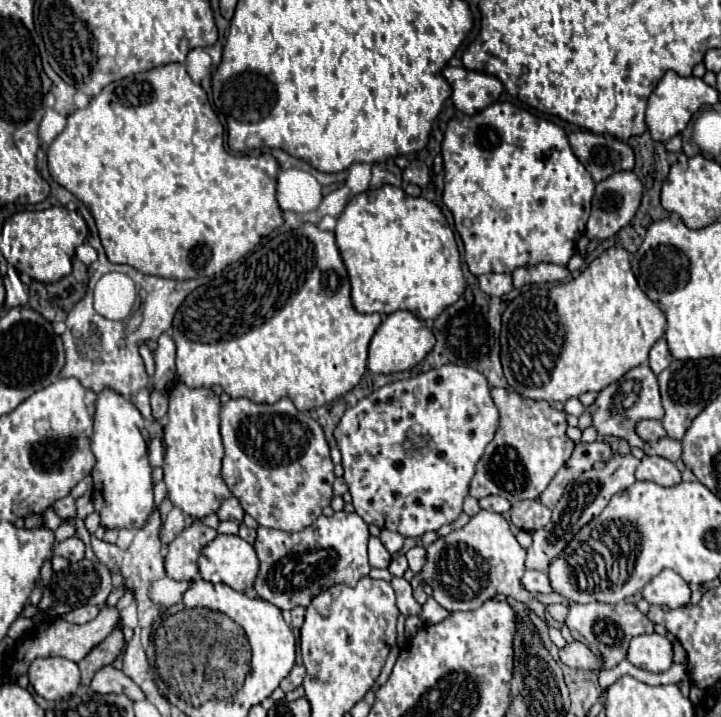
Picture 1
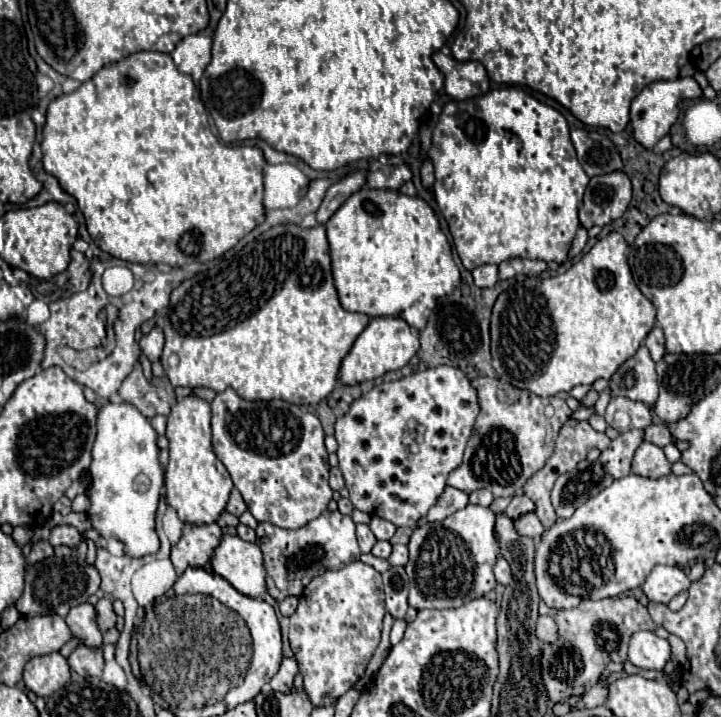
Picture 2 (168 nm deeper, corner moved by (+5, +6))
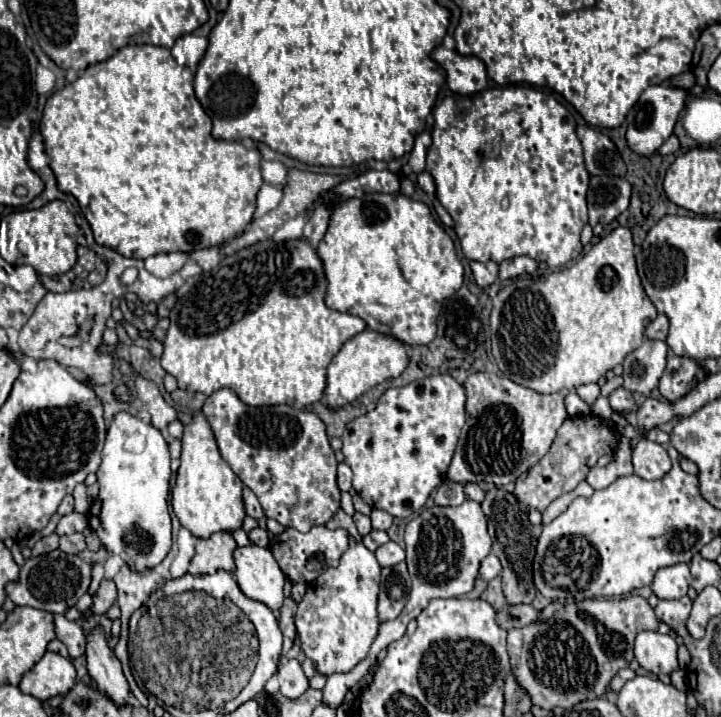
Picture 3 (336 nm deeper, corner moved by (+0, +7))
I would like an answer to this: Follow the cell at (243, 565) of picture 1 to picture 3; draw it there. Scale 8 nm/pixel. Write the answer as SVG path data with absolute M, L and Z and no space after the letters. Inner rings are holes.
M247 546L235 550L235 578L241 592L257 602L263 602L273 612L283 606L283 582L285 574L275 562L269 548Z

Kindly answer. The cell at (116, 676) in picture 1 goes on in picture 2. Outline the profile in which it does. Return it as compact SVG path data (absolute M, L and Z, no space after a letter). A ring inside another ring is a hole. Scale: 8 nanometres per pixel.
M80 645L70 657L68 665L80 675L80 677L102 677L104 673L104 657L100 647L86 647Z

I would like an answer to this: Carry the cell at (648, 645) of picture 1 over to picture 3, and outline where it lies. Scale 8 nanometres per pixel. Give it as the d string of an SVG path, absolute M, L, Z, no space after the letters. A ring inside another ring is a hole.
M639 632L635 638L635 660L653 674L677 670L677 642L669 634Z

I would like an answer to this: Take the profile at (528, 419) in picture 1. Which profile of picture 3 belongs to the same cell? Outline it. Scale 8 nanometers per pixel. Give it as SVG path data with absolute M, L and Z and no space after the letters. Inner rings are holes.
M473 372L463 382L463 388L467 396L467 418L447 470L453 482L487 482L495 486L515 482L547 454L555 432L567 418L565 402L559 392L539 394L501 374Z

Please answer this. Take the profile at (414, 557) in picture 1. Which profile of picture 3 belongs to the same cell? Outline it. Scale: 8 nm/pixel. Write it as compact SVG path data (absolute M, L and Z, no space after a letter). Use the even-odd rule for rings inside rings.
M387 542L375 550L375 558L381 566L391 566L391 564L399 564L399 560L405 560L405 552L399 544Z

